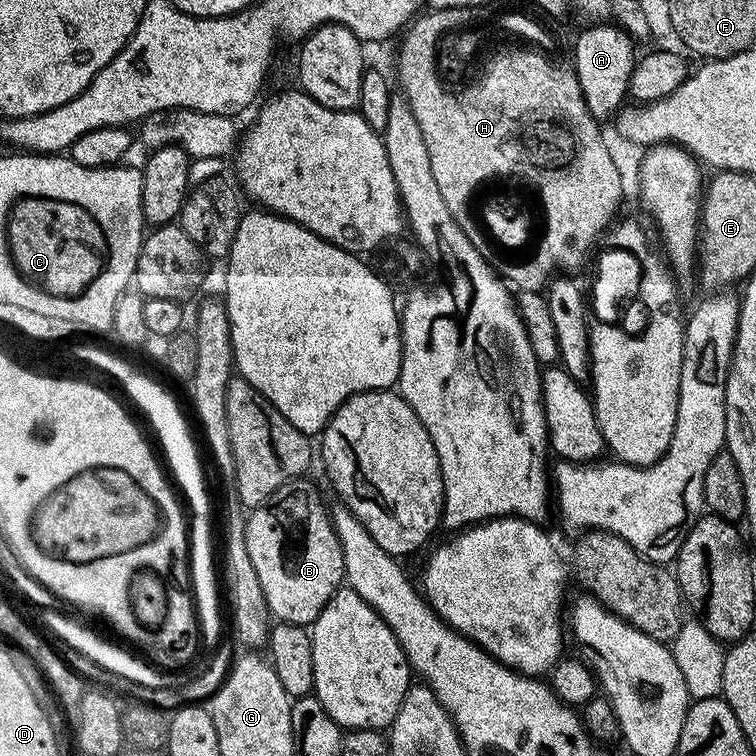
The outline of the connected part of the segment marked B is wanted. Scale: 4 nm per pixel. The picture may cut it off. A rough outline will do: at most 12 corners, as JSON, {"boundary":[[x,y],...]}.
{"boundary":[[308,478],[246,517],[269,613],[312,625],[345,583]]}

